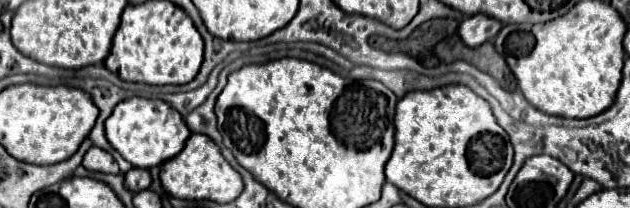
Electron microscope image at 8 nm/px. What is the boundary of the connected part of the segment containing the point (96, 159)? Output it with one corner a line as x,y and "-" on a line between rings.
91,147
85,157
83,157
83,167
87,171
101,171
101,173
113,173
113,175
119,175
119,167
115,163
115,159
107,153
107,151
101,151
99,147

